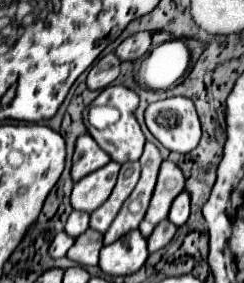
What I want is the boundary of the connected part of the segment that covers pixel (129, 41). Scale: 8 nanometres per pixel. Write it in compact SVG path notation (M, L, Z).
M139 31L131 37L127 37L123 43L119 43L117 47L117 57L121 61L135 61L141 55L145 55L151 47L151 33L149 31Z

